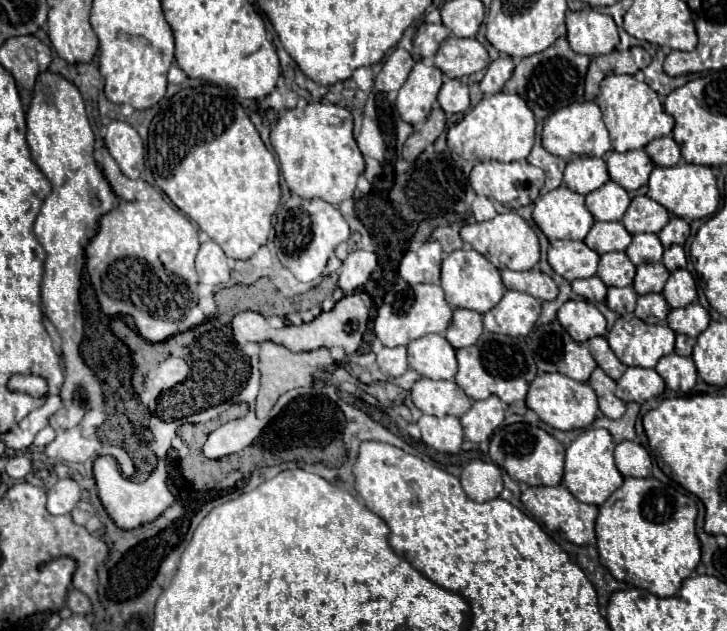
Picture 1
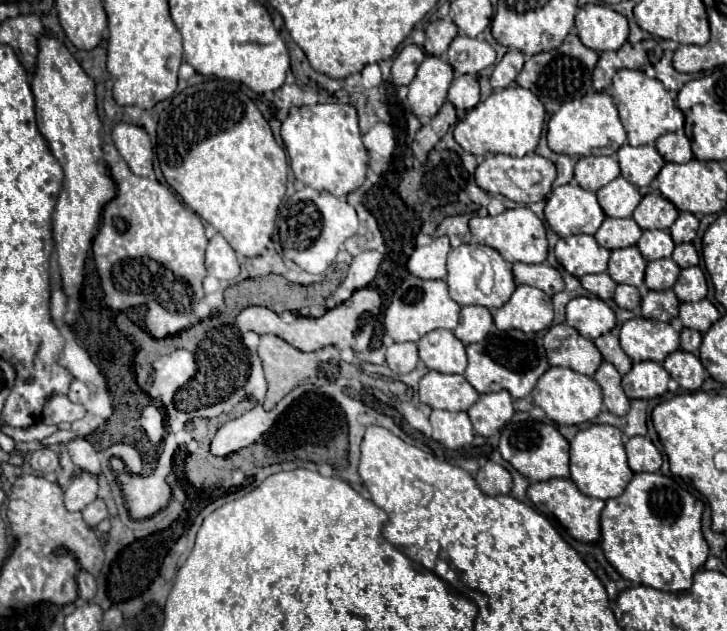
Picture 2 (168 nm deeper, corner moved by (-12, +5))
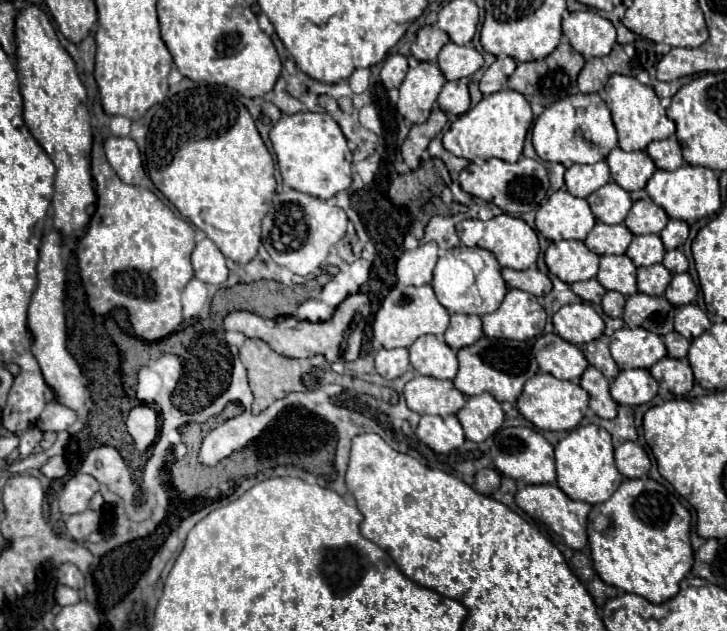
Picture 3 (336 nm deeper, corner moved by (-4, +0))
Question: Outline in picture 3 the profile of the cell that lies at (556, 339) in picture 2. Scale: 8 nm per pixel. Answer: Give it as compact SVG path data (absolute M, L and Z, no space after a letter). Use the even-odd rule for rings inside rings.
M542 334L534 342L534 354L542 372L548 372L560 380L578 380L588 368L588 360L582 350L558 334Z

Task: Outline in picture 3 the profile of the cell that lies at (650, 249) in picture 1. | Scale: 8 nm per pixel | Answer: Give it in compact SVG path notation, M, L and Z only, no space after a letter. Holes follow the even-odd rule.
M646 234L646 236L634 236L626 254L632 258L636 266L652 266L662 262L666 250L658 234Z

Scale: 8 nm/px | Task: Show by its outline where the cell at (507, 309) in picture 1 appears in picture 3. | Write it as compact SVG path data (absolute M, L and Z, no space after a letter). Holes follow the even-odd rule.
M510 288L496 312L482 316L484 334L488 338L530 340L542 334L546 312L534 294Z

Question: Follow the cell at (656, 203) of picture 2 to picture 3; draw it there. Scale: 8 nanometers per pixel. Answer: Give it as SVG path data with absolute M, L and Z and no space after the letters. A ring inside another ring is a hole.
M638 200L632 204L624 224L632 234L660 234L668 224L668 214L652 200Z

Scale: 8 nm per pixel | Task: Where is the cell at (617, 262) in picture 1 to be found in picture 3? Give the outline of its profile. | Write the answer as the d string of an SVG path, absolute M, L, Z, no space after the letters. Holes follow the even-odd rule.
M600 256L600 280L606 290L616 290L624 296L636 294L636 266L634 262L622 256Z

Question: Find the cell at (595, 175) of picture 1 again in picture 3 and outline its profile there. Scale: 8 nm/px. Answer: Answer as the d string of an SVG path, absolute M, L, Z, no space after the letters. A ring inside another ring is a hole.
M598 162L592 166L572 164L564 174L564 182L566 182L566 190L572 196L586 198L610 182L610 170L606 162Z

